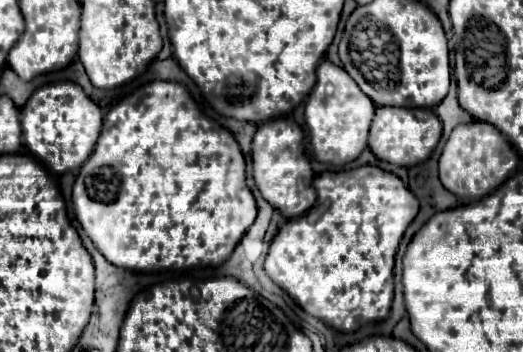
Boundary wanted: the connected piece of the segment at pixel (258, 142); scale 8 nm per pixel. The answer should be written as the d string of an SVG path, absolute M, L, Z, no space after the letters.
M270 119L262 123L252 141L252 167L254 181L262 197L278 209L286 219L300 217L316 201L316 189L312 185L314 173L304 151L304 131L294 121L294 127L286 119Z

